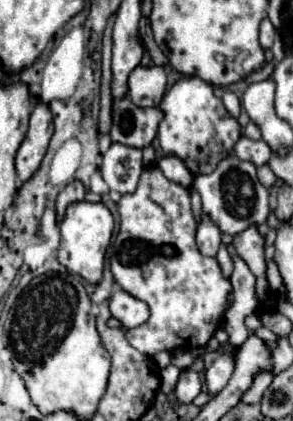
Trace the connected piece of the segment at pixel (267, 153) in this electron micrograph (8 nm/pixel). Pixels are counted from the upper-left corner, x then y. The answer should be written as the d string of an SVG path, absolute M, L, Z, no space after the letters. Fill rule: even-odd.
M239 137L239 141L235 143L233 147L235 155L239 159L245 159L245 161L251 161L253 165L261 167L269 161L271 157L271 147L265 143L265 141L253 141L253 139L247 139L247 137Z

